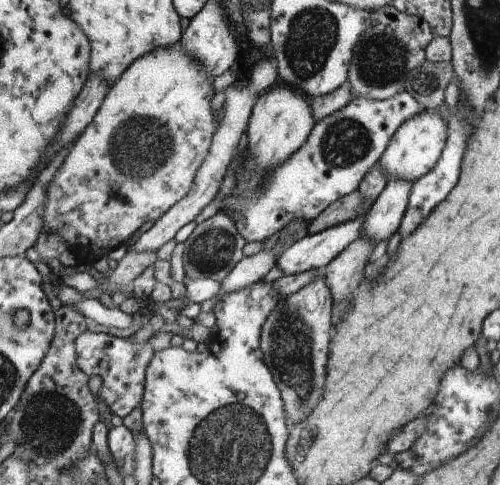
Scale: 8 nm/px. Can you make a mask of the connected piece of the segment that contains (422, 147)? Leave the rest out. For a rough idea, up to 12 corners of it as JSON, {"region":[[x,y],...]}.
{"region":[[437,109],[400,124],[376,164],[416,180],[435,167],[447,122]]}

